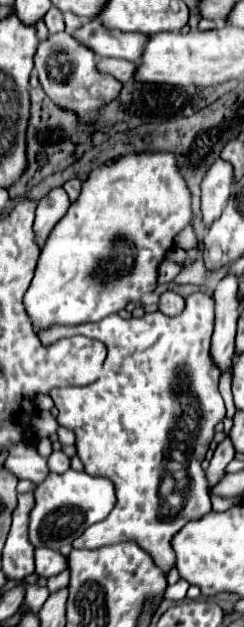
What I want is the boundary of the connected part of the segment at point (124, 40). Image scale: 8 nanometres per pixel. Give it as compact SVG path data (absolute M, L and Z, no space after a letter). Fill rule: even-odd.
M98 20L84 22L72 32L72 38L78 38L78 42L96 52L96 56L124 58L130 62L140 60L144 42L148 42L148 36L144 34L120 34L116 30L104 28Z

